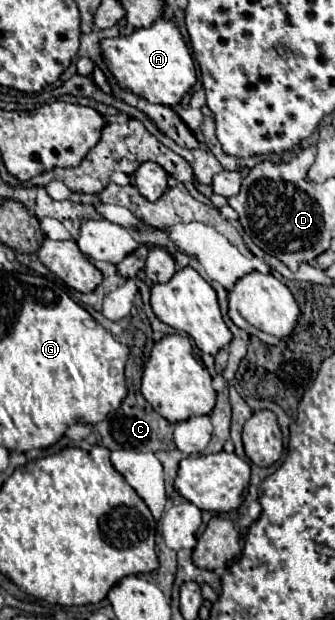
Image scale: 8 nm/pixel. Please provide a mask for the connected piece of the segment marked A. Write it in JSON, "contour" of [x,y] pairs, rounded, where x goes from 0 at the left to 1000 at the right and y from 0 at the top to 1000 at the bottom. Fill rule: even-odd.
{"contour":[[[472,32],[460,42],[400,48],[388,58],[304,65],[304,84],[352,135],[454,168],[525,171],[585,135],[579,97],[519,32]]]}

